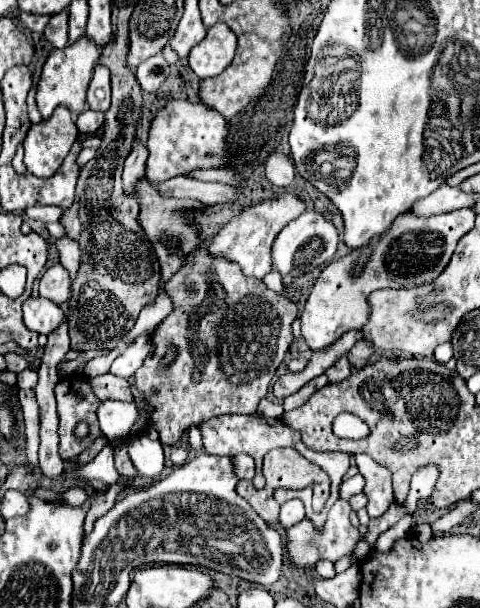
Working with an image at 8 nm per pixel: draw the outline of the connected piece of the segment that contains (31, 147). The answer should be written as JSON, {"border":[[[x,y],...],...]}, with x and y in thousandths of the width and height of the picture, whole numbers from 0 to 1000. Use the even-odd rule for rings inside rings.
{"border":[[[119,174],[106,194],[69,204],[48,230],[56,280],[81,293],[110,289],[131,270],[160,224],[165,217],[144,178]]]}

